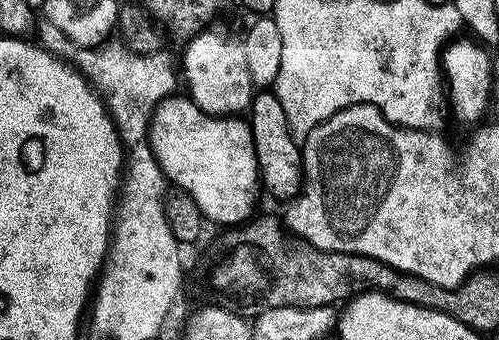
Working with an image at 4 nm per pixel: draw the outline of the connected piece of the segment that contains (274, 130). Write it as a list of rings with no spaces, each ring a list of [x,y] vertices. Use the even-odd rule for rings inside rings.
[[[269,90],[260,91],[251,103],[251,113],[253,118],[250,119],[252,128],[252,136],[255,140],[256,156],[260,164],[261,181],[266,193],[268,192],[277,200],[287,204],[300,197],[301,191],[304,189],[304,153],[298,141],[290,132],[290,124],[287,120],[286,112],[283,111],[283,104],[279,103],[276,93]]]

